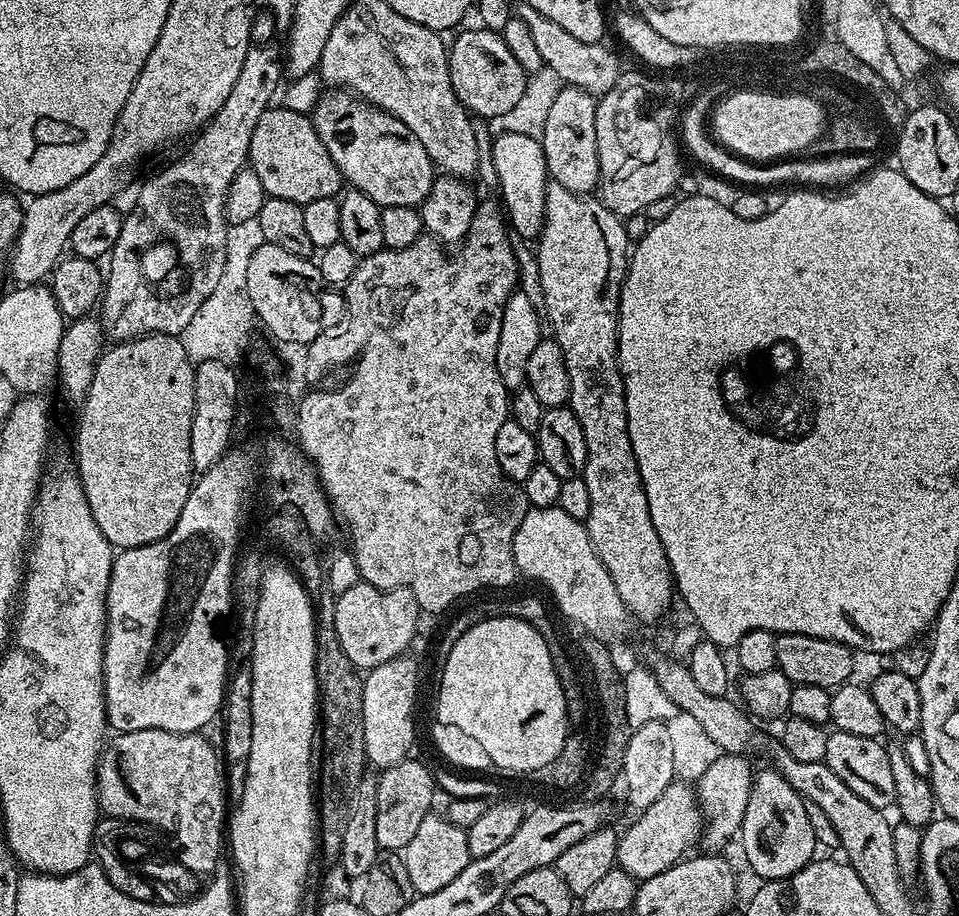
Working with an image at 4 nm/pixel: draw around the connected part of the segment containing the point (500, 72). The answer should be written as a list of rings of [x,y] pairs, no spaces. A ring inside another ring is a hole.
[[[475,26],[469,32],[455,33],[456,41],[448,48],[448,69],[454,94],[473,117],[502,117],[518,103],[527,88],[529,73],[518,66],[518,58],[510,54],[503,35],[489,28]]]

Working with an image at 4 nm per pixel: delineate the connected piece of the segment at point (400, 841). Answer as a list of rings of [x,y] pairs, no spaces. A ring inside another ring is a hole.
[[[405,758],[399,760],[394,766],[383,769],[376,780],[376,793],[378,794],[378,846],[385,852],[400,852],[414,838],[414,833],[422,822],[433,811],[432,799],[438,795],[438,787],[433,769],[428,769],[420,760]]]

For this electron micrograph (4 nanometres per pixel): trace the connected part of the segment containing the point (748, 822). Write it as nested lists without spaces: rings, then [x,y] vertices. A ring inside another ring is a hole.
[[[764,766],[761,772],[759,769],[753,775],[750,802],[746,802],[746,814],[742,818],[738,840],[744,843],[744,856],[748,859],[749,866],[760,875],[761,881],[784,880],[803,870],[817,855],[818,843],[811,820],[807,816],[807,803],[804,797],[799,796],[790,786],[788,779],[771,766]]]

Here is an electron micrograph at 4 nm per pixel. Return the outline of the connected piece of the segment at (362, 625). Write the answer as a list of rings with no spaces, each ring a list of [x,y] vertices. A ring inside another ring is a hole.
[[[363,582],[349,583],[341,591],[334,613],[334,626],[337,627],[338,642],[355,669],[377,668],[382,666],[382,662],[390,662],[408,650],[408,643],[416,636],[416,619],[422,616],[409,596],[404,588],[384,592]],[[372,616],[382,617],[376,620],[376,628],[372,628]]]

